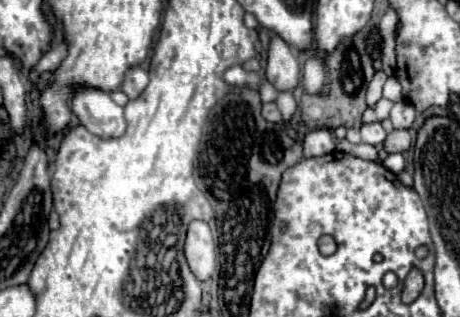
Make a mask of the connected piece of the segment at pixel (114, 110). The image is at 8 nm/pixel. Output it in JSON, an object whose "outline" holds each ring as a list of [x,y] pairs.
{"outline":[[[87,88],[77,92],[73,98],[73,114],[79,118],[81,126],[85,126],[95,136],[101,136],[103,140],[123,136],[127,128],[123,108],[101,90]]]}

